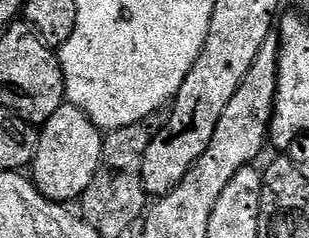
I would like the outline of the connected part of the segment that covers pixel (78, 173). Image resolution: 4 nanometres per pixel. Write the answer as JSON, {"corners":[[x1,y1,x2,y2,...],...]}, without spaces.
{"corners":[[64,103,39,129,37,155,29,167,29,176,39,193,50,201,78,202,93,183,103,154,104,134,77,107]]}

